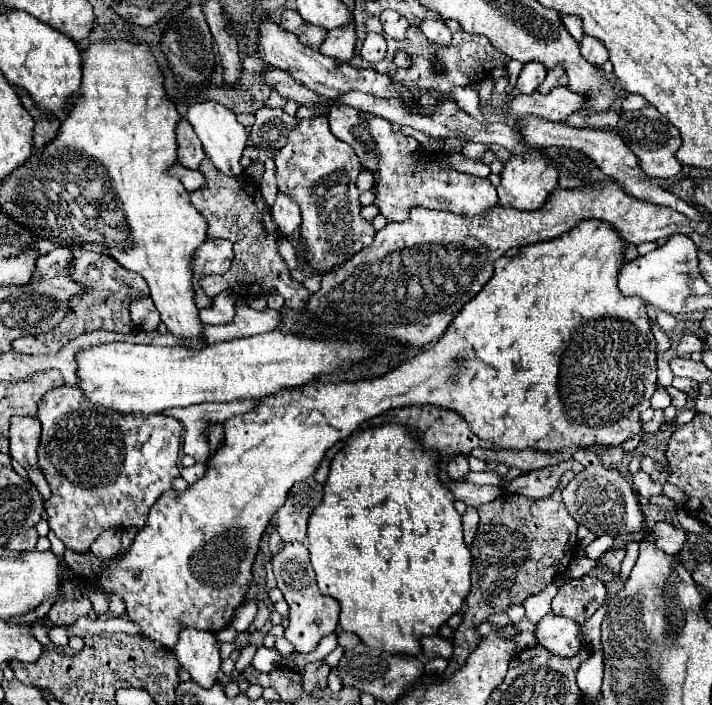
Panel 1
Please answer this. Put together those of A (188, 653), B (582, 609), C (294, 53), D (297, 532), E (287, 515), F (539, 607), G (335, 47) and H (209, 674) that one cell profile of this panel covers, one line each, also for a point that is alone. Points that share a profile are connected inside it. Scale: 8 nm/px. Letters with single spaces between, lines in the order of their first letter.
A H
B
C
D E
F
G

